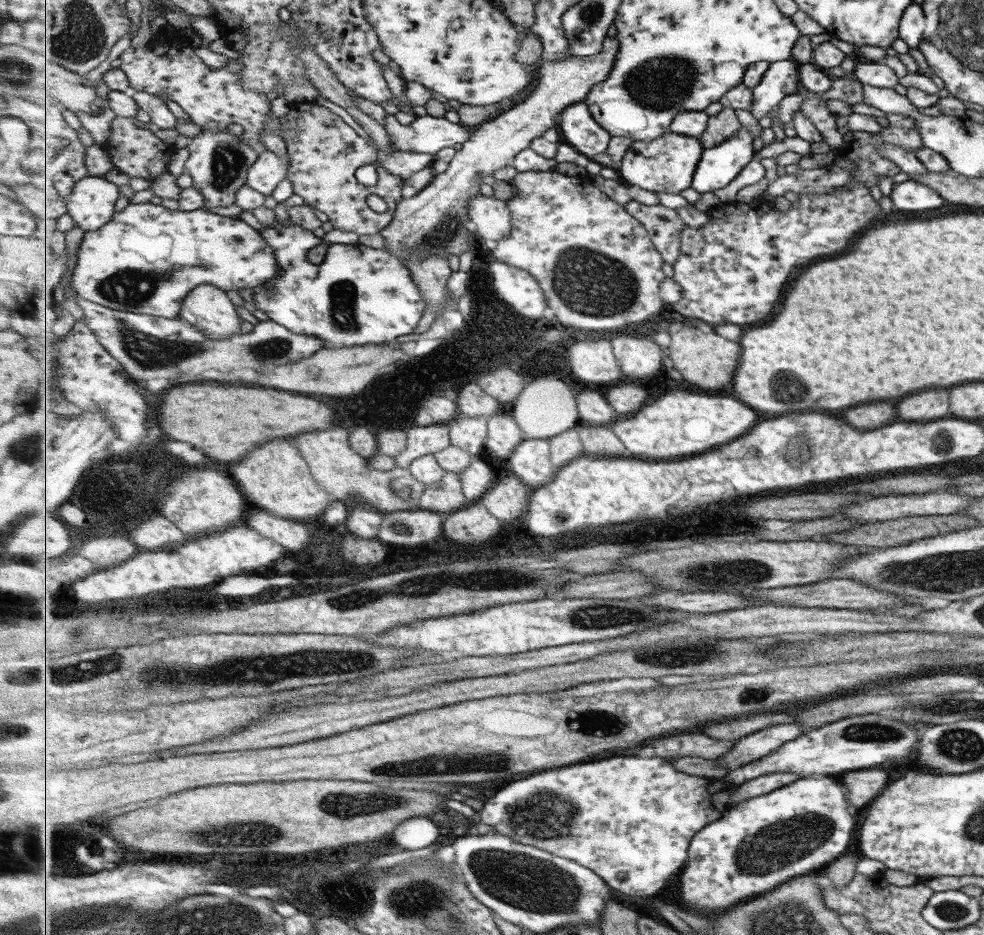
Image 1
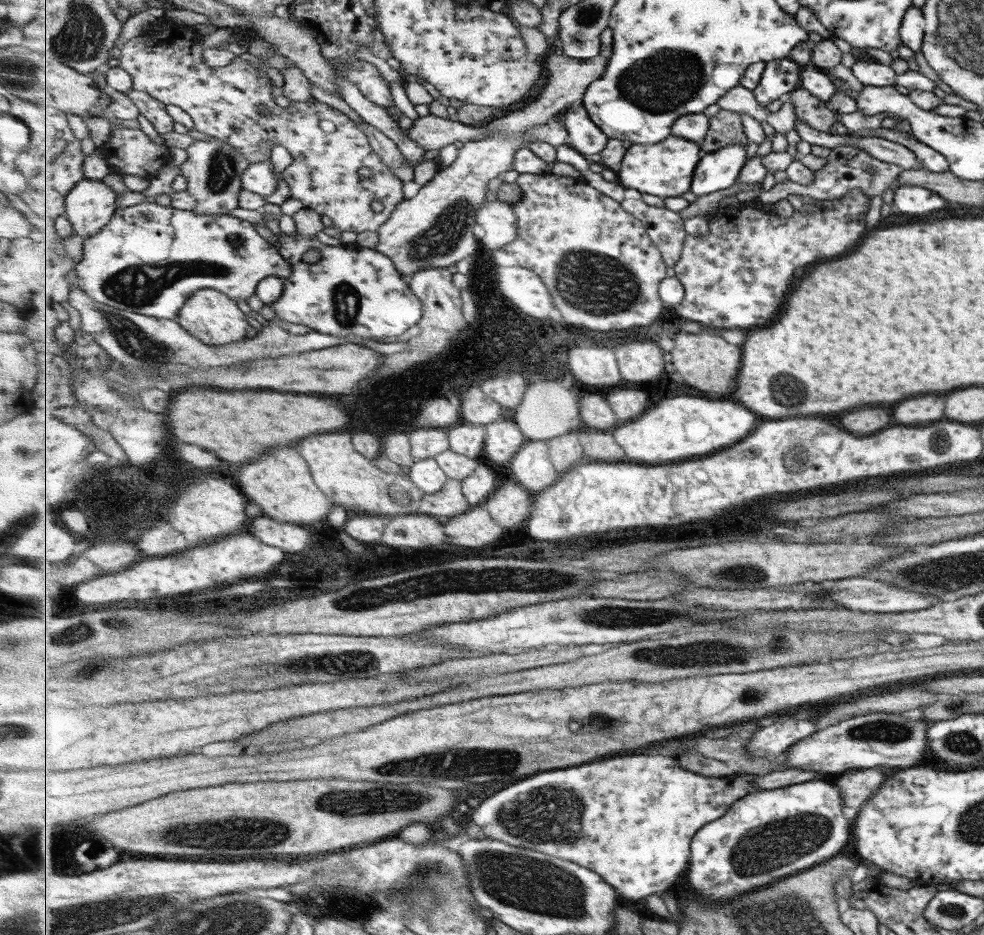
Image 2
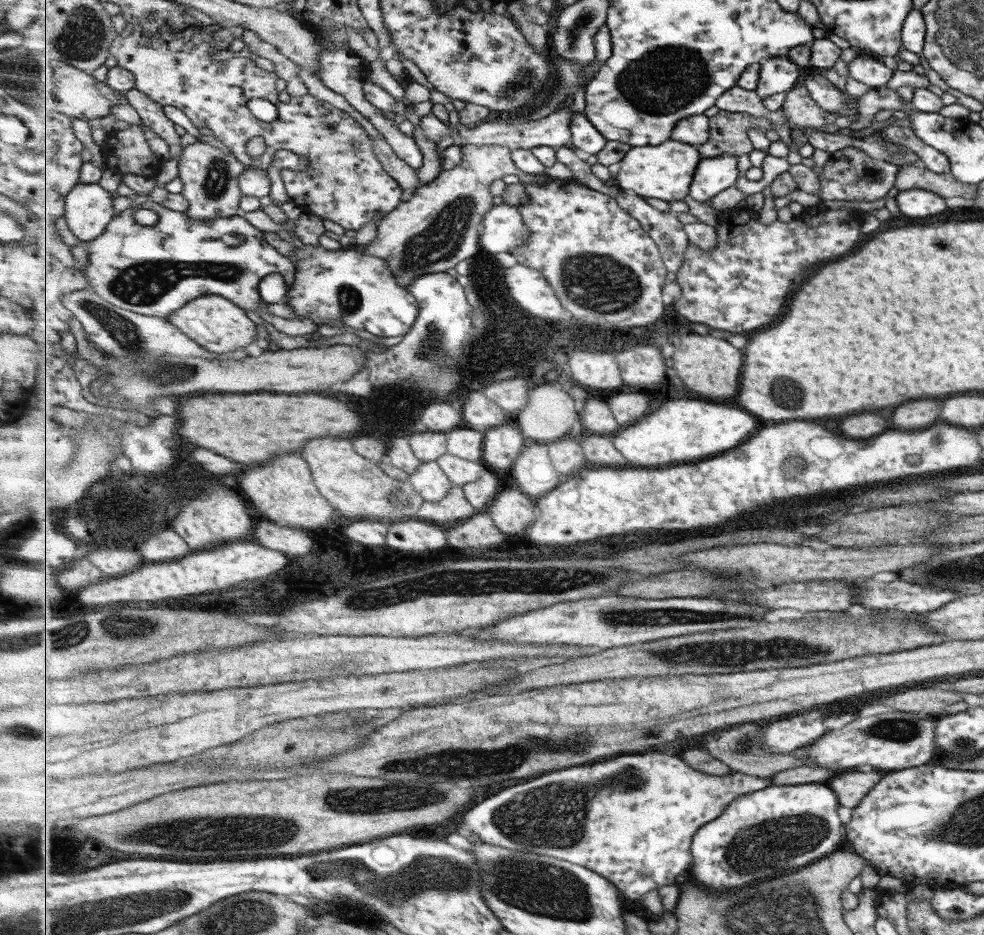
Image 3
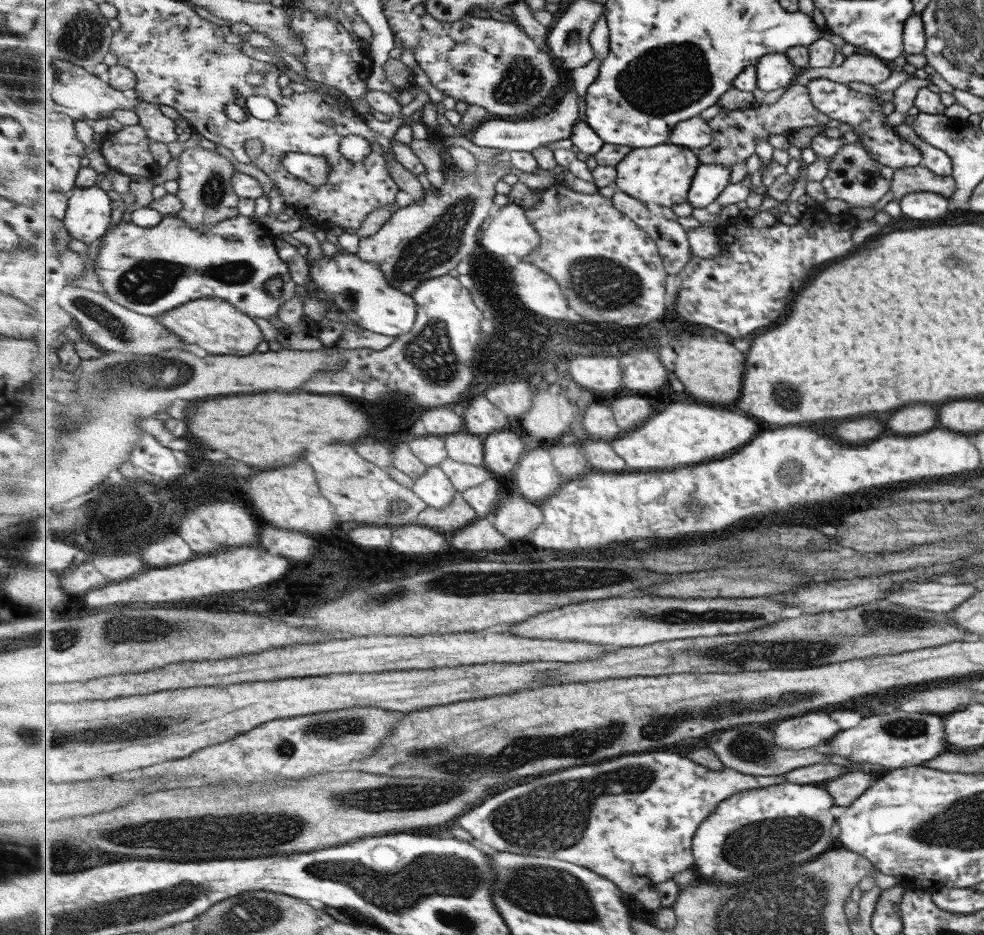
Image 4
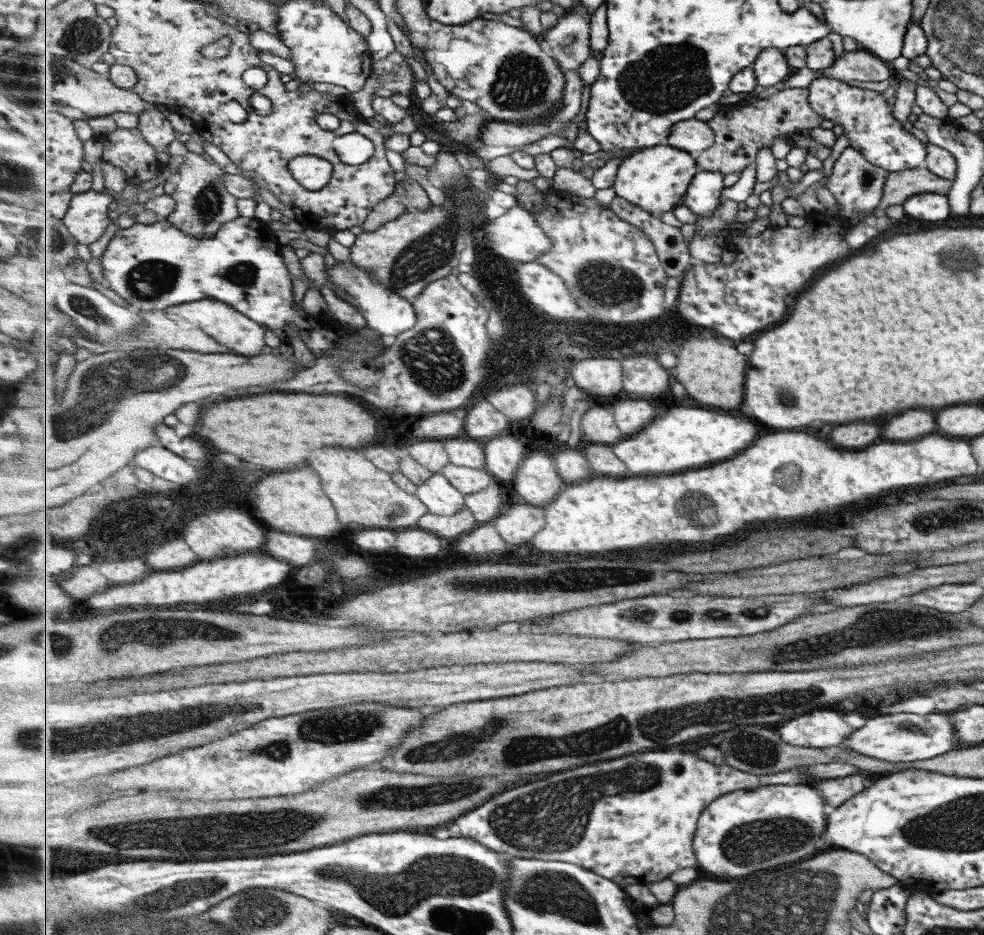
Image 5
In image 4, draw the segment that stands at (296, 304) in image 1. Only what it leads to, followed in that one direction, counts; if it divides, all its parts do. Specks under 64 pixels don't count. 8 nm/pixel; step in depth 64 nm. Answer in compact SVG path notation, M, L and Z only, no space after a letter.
M357 252L323 255L310 265L309 275L314 286L300 293L302 302L309 296L315 296L324 303L327 310L330 304L334 304L358 326L395 338L411 332L416 323L418 304L414 296L395 288L381 266L365 262Z

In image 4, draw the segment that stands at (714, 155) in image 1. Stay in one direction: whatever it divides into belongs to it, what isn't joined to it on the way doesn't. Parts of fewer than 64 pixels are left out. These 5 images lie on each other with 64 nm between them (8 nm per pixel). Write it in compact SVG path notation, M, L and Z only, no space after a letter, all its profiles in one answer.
M701 163L688 195L693 207L707 208L730 185L731 167Z

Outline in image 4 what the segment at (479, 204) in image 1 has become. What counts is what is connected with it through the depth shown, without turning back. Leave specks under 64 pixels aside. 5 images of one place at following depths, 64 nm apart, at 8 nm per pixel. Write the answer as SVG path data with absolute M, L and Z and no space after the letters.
M506 204L482 230L481 245L495 255L516 255L520 259L540 245L540 234L519 205Z

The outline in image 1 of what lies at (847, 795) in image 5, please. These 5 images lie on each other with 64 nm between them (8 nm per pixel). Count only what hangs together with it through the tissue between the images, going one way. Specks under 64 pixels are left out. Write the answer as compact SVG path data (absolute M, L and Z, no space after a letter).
M885 768L859 769L846 771L843 774L842 783L847 784L847 794L851 794L851 804L855 804L857 810L861 810L863 804L871 802L877 792L881 792L887 784L887 778L891 774L883 772Z

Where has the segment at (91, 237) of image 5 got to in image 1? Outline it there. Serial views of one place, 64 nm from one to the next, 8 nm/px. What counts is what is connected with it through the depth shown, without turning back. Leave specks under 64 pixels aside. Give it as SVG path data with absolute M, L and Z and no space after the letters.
M89 175L75 185L71 196L67 198L68 212L75 219L77 227L81 227L85 232L96 231L114 218L115 202L119 200L119 196L119 185L109 182L105 177Z

